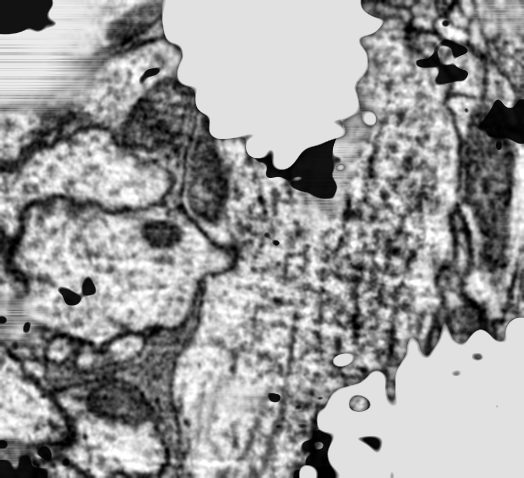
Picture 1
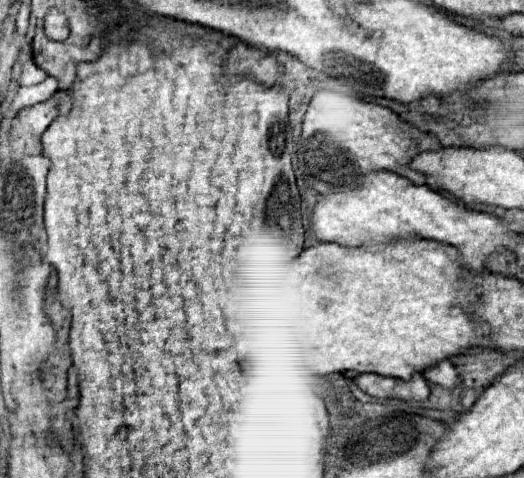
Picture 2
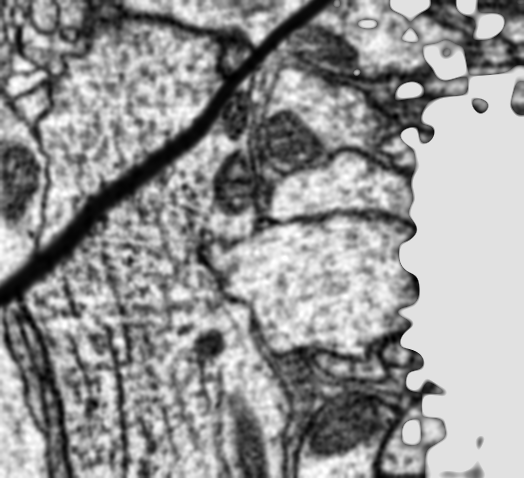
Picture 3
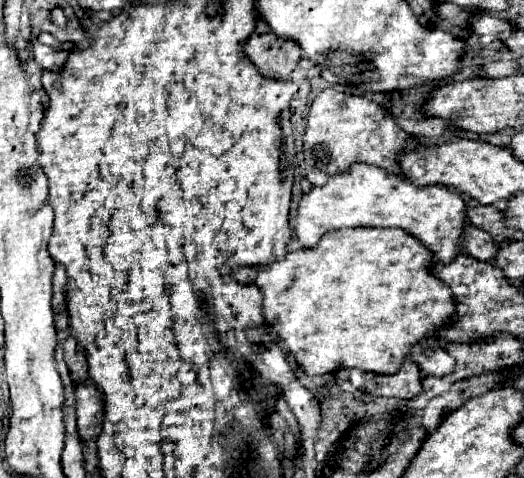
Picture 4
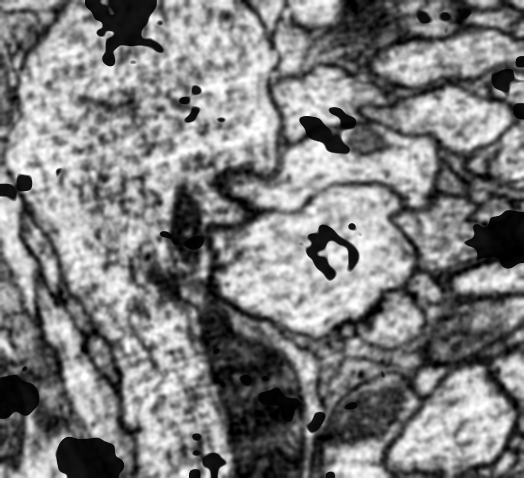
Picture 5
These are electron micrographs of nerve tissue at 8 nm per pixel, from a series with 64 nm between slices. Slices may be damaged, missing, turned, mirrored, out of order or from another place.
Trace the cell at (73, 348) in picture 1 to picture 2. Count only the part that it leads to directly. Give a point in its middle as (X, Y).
(444, 374)

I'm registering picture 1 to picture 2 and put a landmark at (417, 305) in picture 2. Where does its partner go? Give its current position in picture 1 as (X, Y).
(80, 272)

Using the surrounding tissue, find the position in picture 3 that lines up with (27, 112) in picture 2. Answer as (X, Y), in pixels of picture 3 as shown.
(19, 100)

